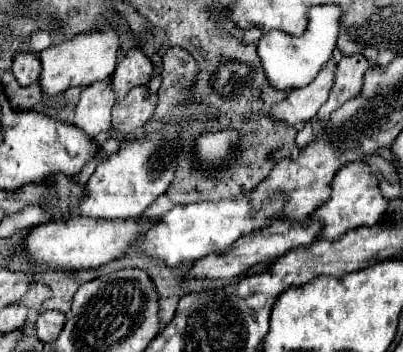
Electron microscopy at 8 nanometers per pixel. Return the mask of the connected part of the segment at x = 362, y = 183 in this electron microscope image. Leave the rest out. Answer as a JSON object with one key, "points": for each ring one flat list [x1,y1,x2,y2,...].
{"points":[[349,164,337,170,337,174,333,176,329,188,333,190,333,194,329,196,327,202,323,202,311,216,311,222,323,222,323,230,319,232,319,240,329,240,335,242,339,240,343,234,347,234,353,228,359,226,373,226,383,218,383,212,387,210,387,198,379,192,377,188,377,180,371,176,369,168,363,168,363,164]]}

